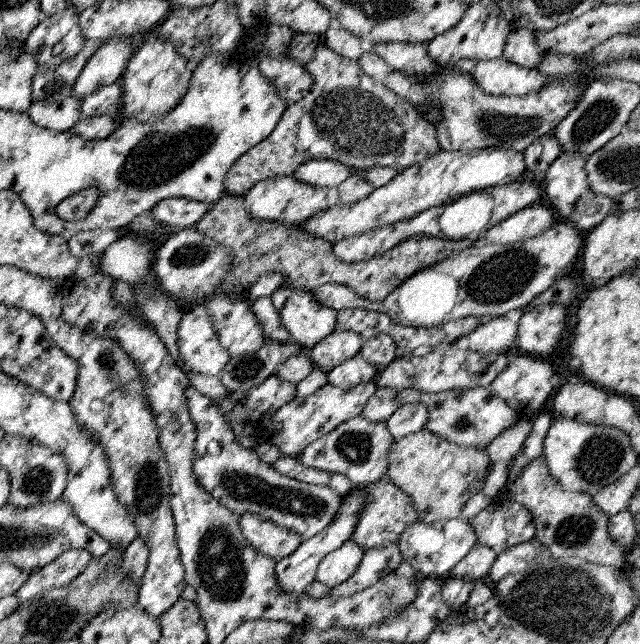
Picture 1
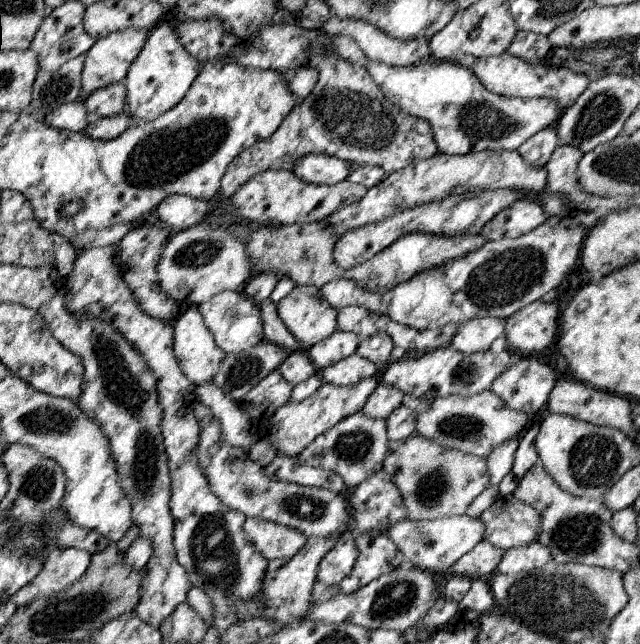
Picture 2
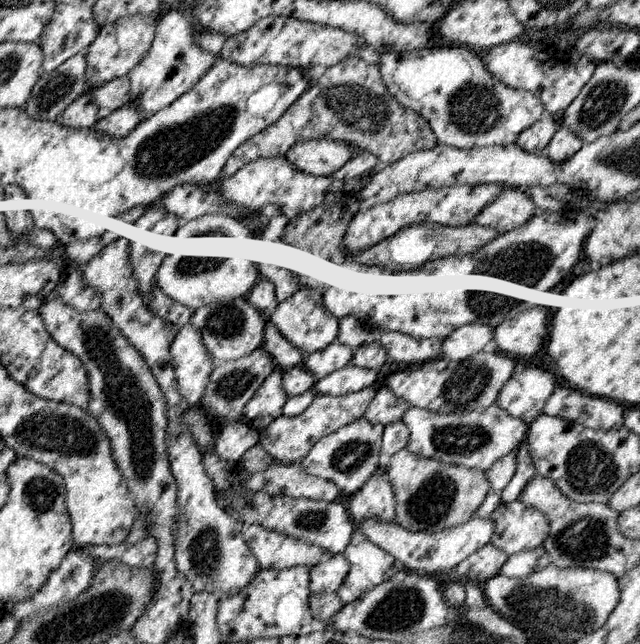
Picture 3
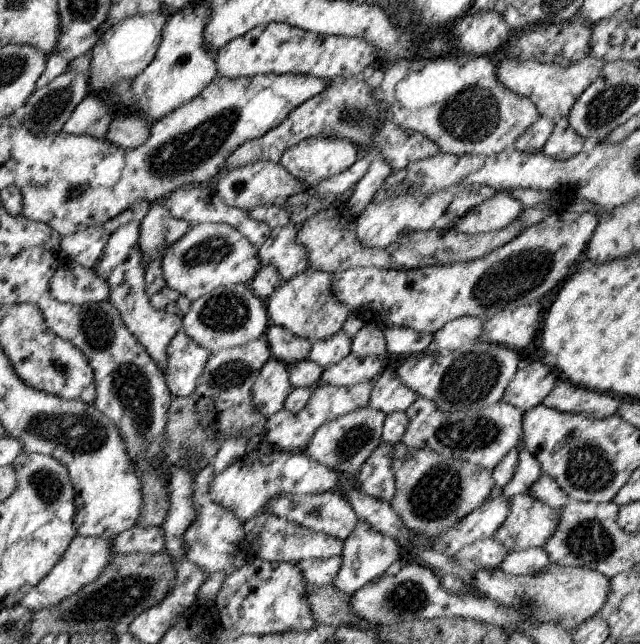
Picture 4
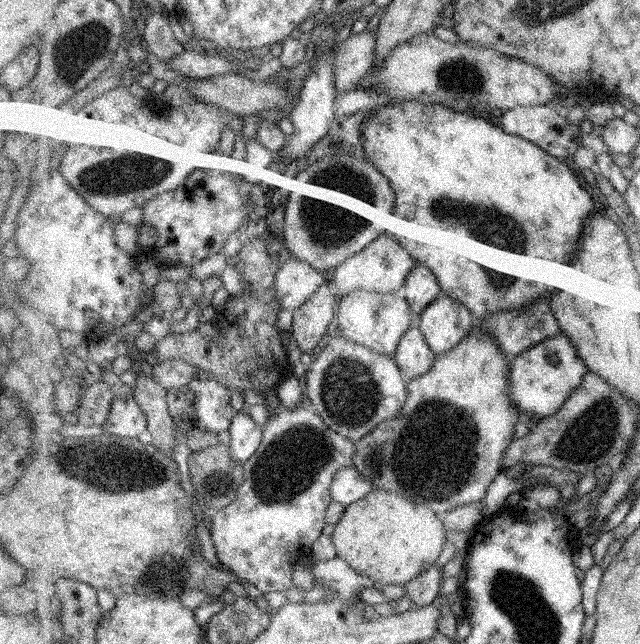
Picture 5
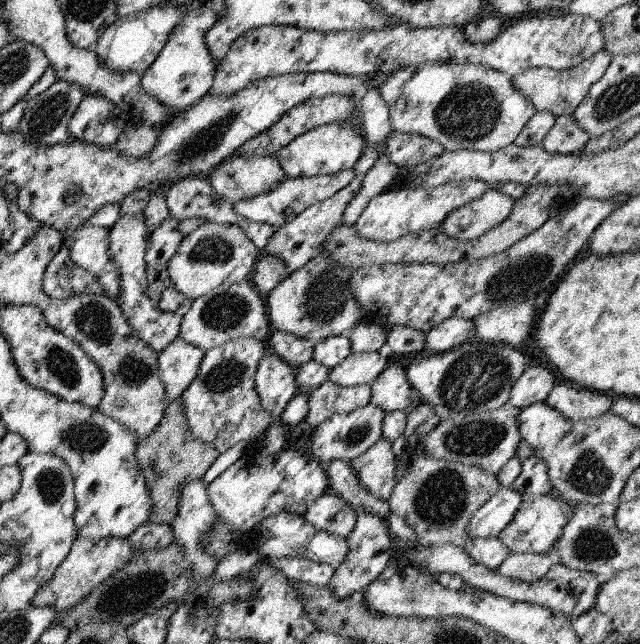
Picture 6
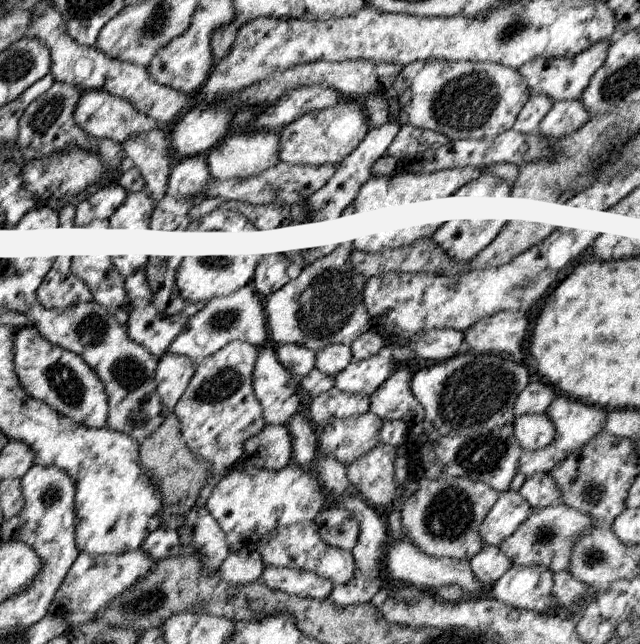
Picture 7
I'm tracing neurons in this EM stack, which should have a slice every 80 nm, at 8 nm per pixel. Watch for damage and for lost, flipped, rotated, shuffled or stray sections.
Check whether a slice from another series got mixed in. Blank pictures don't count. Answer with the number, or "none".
5

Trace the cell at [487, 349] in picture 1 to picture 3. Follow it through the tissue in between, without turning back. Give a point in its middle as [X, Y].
[468, 341]

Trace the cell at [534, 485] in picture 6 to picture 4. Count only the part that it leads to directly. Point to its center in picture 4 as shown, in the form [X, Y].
[529, 470]

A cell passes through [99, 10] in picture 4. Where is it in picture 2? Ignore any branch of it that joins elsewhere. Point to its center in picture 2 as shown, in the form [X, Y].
[61, 37]

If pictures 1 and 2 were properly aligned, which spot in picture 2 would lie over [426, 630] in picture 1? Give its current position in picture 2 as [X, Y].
[426, 630]

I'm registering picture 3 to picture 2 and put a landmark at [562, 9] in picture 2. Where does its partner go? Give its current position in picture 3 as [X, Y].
[563, 1]

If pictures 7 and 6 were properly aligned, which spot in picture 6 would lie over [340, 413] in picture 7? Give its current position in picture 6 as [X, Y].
[340, 404]

